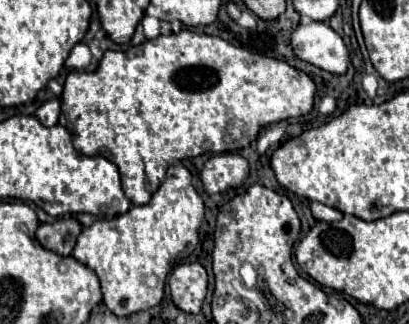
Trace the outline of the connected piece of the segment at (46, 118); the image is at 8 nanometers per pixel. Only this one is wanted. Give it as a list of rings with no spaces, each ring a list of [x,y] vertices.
[[[57,97],[45,101],[37,111],[35,111],[35,117],[45,125],[45,127],[53,127],[57,125],[57,119],[59,119],[59,113],[61,113],[61,103]]]

